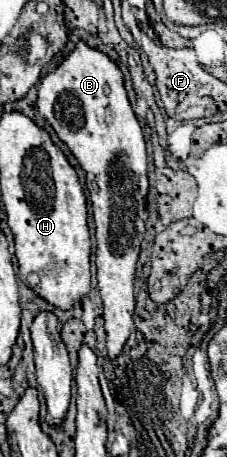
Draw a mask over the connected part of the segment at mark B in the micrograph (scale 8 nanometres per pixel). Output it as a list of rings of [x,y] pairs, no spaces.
[[[79,40],[73,52],[53,70],[49,72],[39,84],[39,98],[37,108],[41,116],[55,128],[57,136],[69,146],[73,156],[77,158],[79,166],[85,170],[87,178],[97,184],[97,190],[91,190],[91,204],[93,204],[93,218],[95,218],[95,238],[97,238],[97,286],[105,306],[105,330],[107,330],[107,352],[109,358],[115,358],[133,328],[133,310],[135,310],[135,296],[133,296],[133,276],[135,264],[139,258],[139,244],[145,234],[145,220],[147,220],[147,150],[141,126],[137,116],[131,108],[123,72],[115,60],[111,60],[105,52],[87,46]]]

